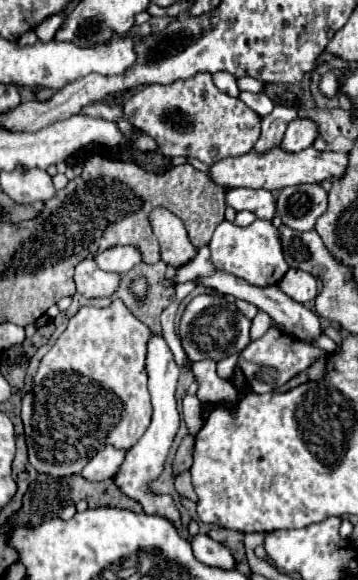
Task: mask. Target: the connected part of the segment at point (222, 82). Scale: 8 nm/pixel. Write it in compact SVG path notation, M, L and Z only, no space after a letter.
M225 71L213 73L213 83L215 83L221 91L225 91L227 95L231 95L231 97L237 97L237 95L239 95L239 89L237 89L237 79L235 79L233 75L225 73Z

